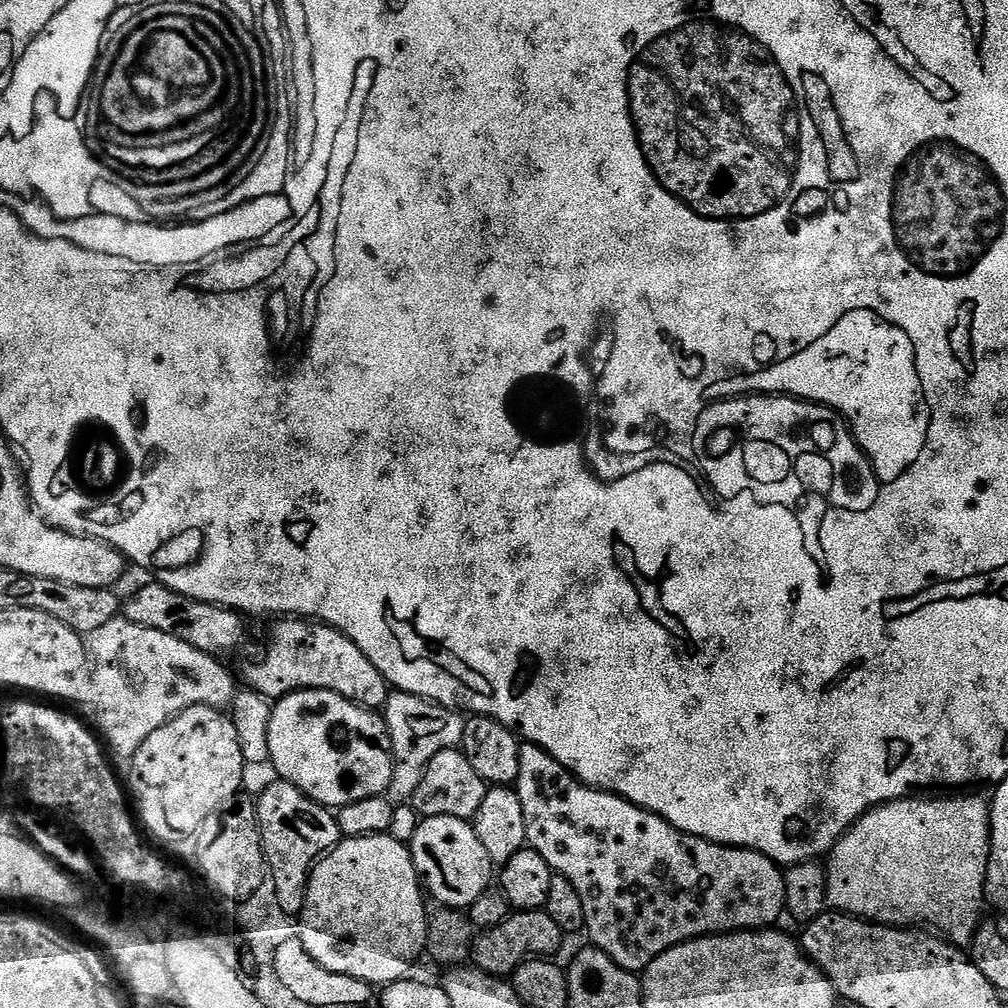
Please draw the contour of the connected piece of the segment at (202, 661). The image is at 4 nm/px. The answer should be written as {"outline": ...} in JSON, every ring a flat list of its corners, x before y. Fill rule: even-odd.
{"outline":[[123,618,106,622,106,626,91,632,86,647,96,700,96,724,117,765,131,765,138,746,178,714,199,704,227,709,238,691,237,677,233,673,232,677,217,657,199,652,190,642,174,638,174,634,162,634,162,630,150,630]]}

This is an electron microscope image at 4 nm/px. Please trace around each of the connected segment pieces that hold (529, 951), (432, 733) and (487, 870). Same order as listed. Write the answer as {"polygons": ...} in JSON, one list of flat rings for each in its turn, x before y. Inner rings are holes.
{"polygons":[[[513,911,502,926,485,928,473,939,471,963,485,972,487,976,497,978,511,977,516,967,529,958,552,958,559,950,560,943,566,940,565,933,554,923,554,918,546,911]],[[397,691,389,695,382,715,388,725,388,737,392,739,392,781,386,795,393,805,407,805,414,790,418,790,418,782,422,782,422,774,430,758,434,758,434,754,442,754,442,750,447,748,460,748,463,745,465,717,431,700]],[[462,818,421,819,414,831,410,851,423,891,435,903,467,910,474,898,488,891,493,883,494,865,490,854,486,854,482,842,478,842,478,834,471,823]]]}

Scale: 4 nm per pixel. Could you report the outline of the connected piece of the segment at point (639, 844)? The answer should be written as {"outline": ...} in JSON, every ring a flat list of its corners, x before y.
{"outline":[[521,743,518,778,514,787,522,802,522,814,526,814,528,844,535,852,542,854,542,858,546,858,553,873,565,876,570,882,570,886,574,886,574,890,578,890,578,894,582,897,582,910,586,910,586,918,584,919,586,936,592,939,589,941,595,947,599,948,601,952,605,952,615,964,622,966,627,972,643,973,650,966,650,962,654,962,654,958,658,958,666,950,670,950,687,940,697,940,700,936,718,936,729,932,768,930,775,925,772,923,780,915,782,917,785,915,786,890,784,889,784,872,781,865,775,864,770,858,766,858,749,848,731,848,729,844,715,844,709,840,686,834,682,830,672,827,671,824,667,824,662,817,647,812,645,808,640,808,629,800,623,800,621,796,616,796,612,792,602,792,599,788,590,788,581,780,577,780,572,773,567,772,553,756,546,754,536,744]]}

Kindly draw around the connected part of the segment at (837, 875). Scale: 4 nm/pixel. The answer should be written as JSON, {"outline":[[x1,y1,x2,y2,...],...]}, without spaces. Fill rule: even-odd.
{"outline":[[960,794,955,798,909,798,906,800,891,800,889,804,879,804,861,816,853,824,842,839,835,844,826,860,828,873,828,898,827,903,837,912,856,917,857,920,866,920,889,926,927,926,937,933,943,934,951,943,957,946,971,945,976,937,976,929,982,923,980,911,986,905,986,878,988,877,988,855,992,850,992,817,990,804,976,794]]}

